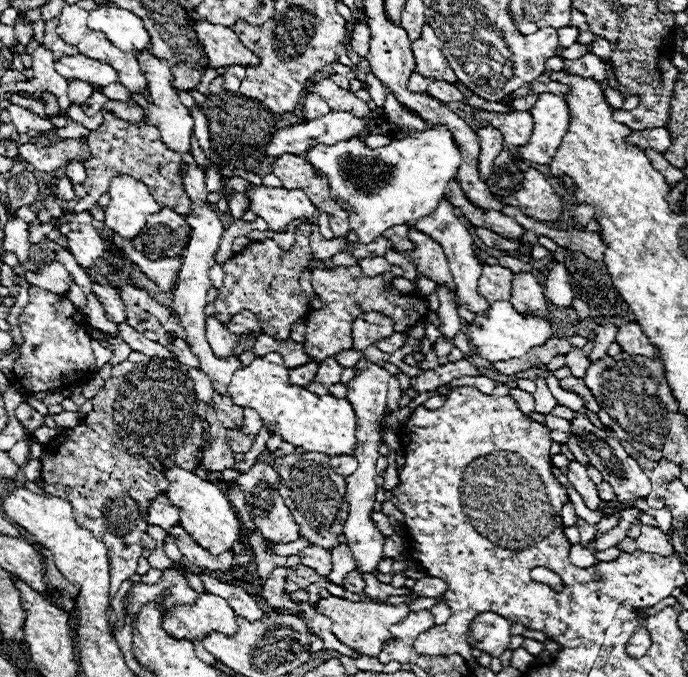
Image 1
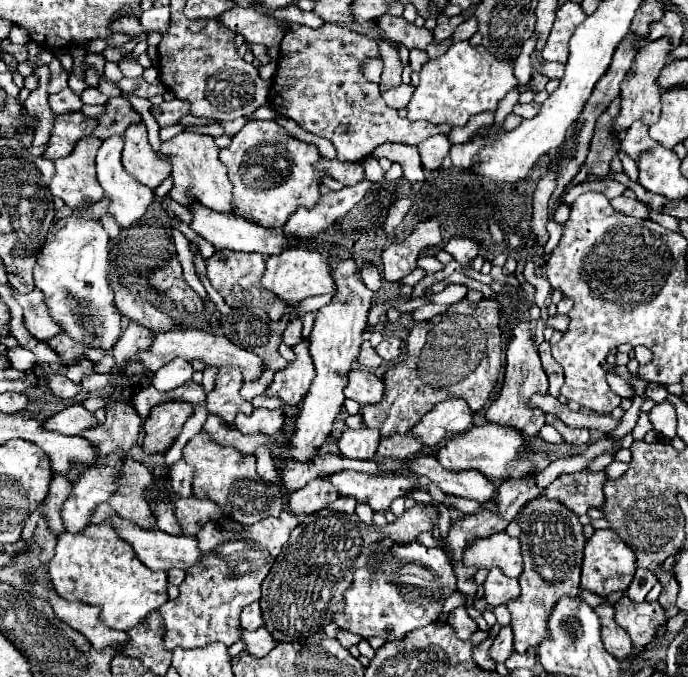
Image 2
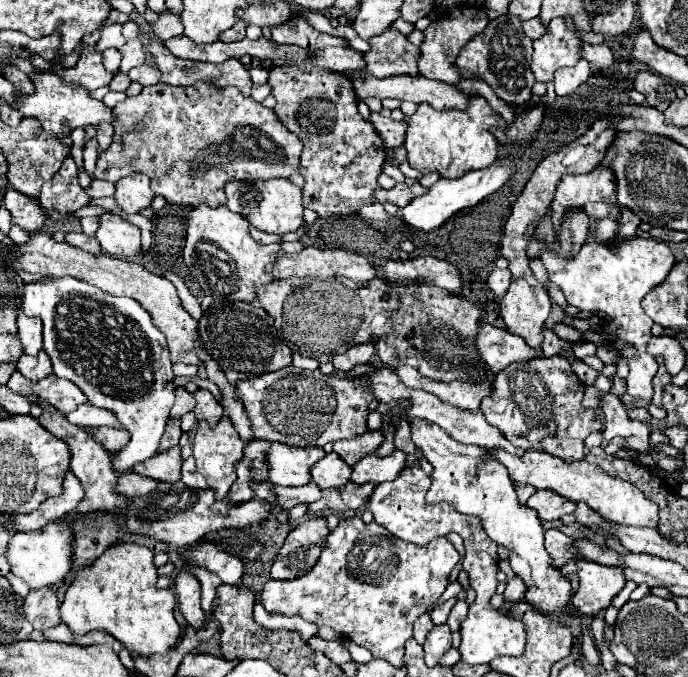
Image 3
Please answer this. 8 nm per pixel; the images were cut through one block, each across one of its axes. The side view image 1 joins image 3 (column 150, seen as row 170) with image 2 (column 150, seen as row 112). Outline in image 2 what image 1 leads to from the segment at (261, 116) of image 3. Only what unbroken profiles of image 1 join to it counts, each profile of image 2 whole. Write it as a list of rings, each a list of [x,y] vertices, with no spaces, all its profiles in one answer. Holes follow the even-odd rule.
[[[174,98],[170,102],[162,102],[162,104],[156,104],[156,106],[150,106],[150,112],[156,118],[156,122],[160,124],[160,128],[164,128],[164,126],[178,124],[182,120],[182,116],[186,116],[190,112],[190,104],[184,102],[184,100]]]

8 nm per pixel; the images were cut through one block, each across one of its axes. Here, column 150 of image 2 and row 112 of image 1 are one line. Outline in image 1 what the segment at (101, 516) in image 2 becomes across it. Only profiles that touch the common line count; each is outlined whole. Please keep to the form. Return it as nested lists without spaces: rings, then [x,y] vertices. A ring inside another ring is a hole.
[[[542,92],[530,110],[534,118],[534,128],[526,146],[516,148],[522,160],[536,164],[550,164],[564,134],[568,132],[570,112],[562,94]]]

